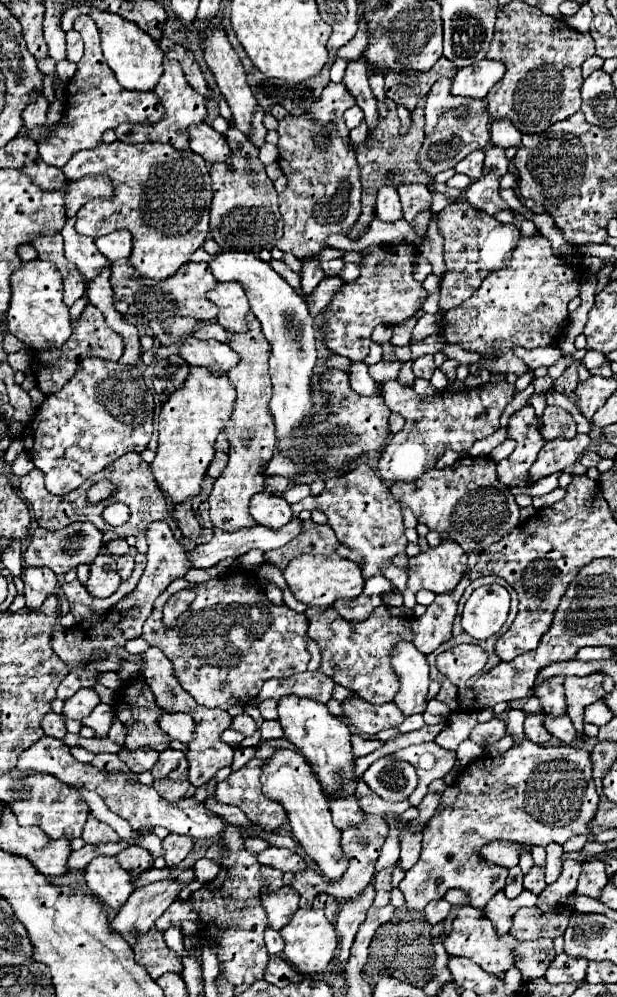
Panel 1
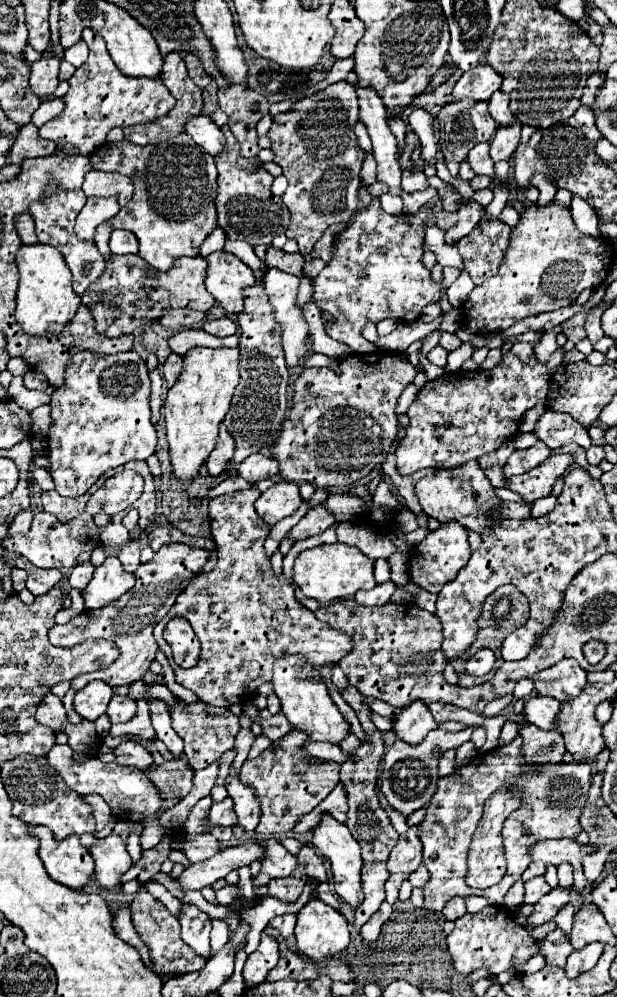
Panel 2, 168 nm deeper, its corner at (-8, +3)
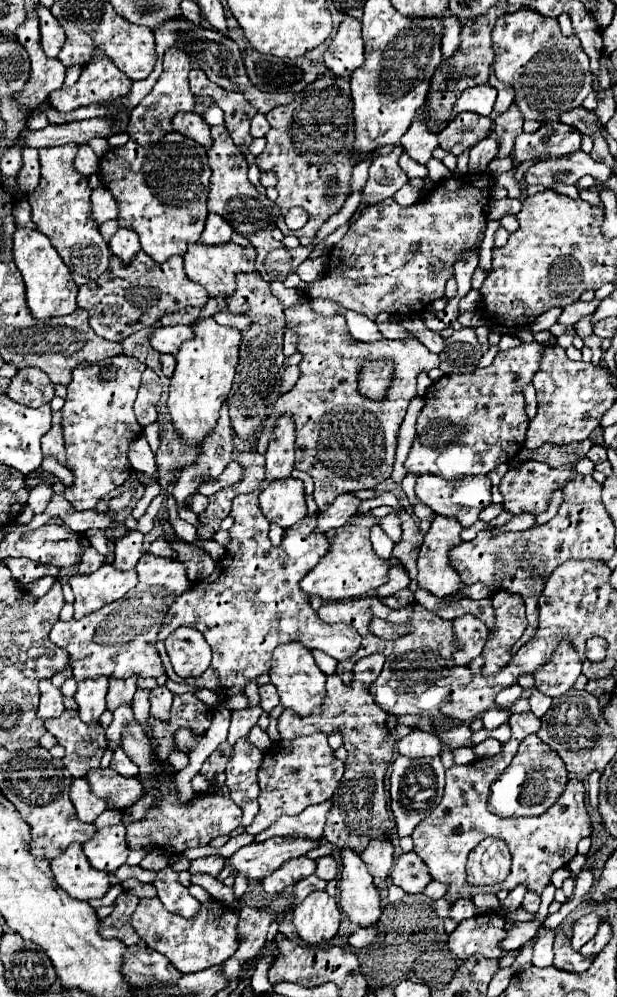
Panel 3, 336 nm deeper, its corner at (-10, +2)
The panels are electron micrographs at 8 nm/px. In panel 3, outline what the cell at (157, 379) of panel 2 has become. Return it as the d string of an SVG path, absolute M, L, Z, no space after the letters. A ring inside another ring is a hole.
M157 422L149 424L149 426L143 430L143 434L145 434L145 438L147 438L151 450L157 452L157 448L159 448L159 424L157 424Z

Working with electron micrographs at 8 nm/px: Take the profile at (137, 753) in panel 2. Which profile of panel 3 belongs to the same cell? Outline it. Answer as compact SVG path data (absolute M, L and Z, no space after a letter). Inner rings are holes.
M117 748L113 752L113 760L111 760L111 768L121 774L121 776L127 776L127 778L135 778L139 774L139 768L135 762L131 762L131 758L123 752L123 748Z

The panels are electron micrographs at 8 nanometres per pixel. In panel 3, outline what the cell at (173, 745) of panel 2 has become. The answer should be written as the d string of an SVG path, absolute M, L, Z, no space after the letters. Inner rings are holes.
M155 686L149 694L149 702L151 702L151 714L159 720L167 720L169 718L169 708L173 702L173 694L169 692L169 688L163 686Z

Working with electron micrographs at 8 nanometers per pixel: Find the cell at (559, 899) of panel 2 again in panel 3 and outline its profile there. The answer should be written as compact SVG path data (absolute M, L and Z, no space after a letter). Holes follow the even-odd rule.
M515 922L509 930L507 930L507 938L503 938L503 950L517 950L521 948L525 942L529 942L539 930L539 922Z

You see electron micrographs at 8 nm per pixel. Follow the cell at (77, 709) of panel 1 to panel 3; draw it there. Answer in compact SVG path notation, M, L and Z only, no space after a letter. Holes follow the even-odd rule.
M107 676L79 682L75 700L79 704L79 716L83 722L99 722L99 716L105 712L107 684L109 684Z

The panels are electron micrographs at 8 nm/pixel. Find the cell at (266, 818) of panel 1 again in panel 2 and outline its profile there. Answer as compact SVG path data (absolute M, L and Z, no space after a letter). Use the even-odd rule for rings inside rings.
M291 731L285 735L285 749L269 747L255 759L245 761L241 767L241 773L239 773L241 783L253 787L261 803L261 821L257 825L257 833L261 833L263 837L291 831L293 825L311 809L315 809L339 783L339 763L325 761L321 765L309 765L303 761L307 753L301 749L301 745L305 741L307 741L305 733ZM257 781L259 781L259 787L257 787ZM267 781L273 781L273 783L267 785Z

